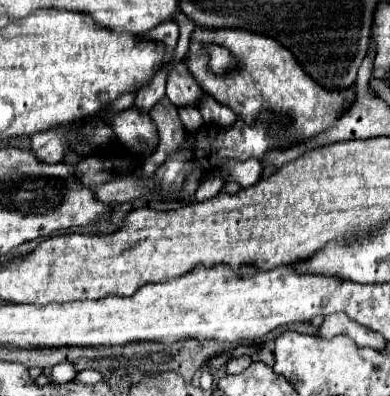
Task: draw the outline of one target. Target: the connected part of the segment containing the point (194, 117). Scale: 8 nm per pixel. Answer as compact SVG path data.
M178 109L178 113L188 133L196 133L200 127L204 127L204 119L196 109Z

